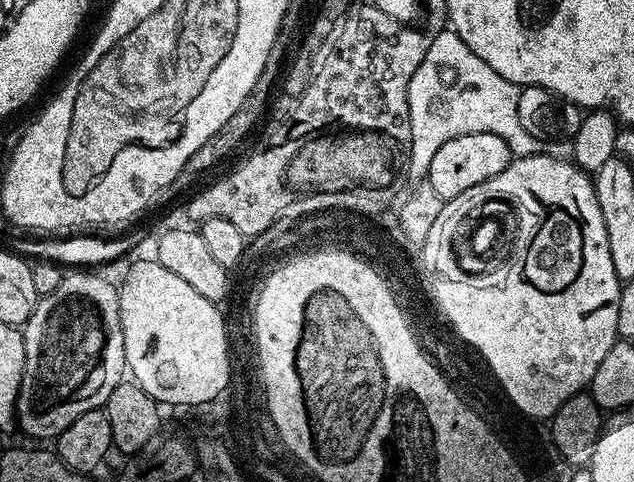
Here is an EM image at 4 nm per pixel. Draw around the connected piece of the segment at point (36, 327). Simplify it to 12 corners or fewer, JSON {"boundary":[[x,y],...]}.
{"boundary":[[69,272],[22,332],[18,429],[59,437],[125,380],[120,295]]}

